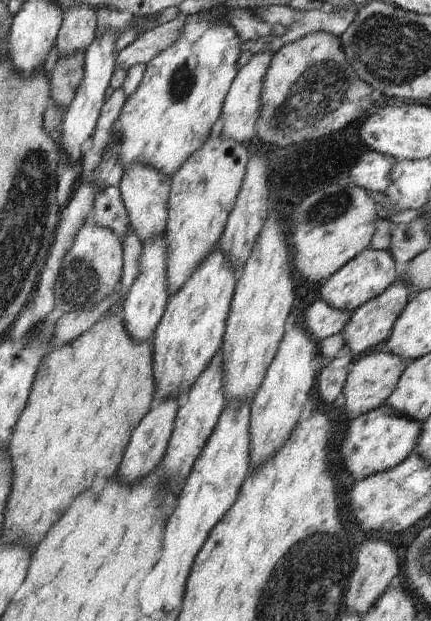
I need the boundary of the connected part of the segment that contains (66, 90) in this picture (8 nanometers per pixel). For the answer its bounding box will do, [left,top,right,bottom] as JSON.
[50,50,85,113]

